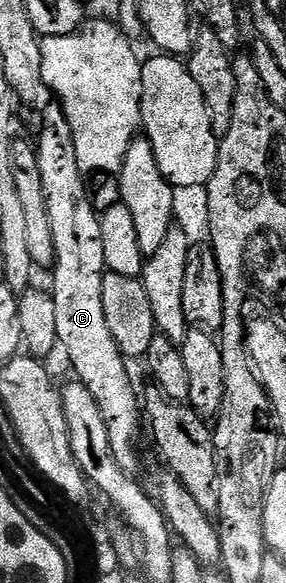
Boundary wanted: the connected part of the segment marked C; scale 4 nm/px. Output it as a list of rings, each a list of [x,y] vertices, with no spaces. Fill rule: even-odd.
[[[52,104],[47,110],[47,121],[43,124],[43,129],[39,132],[39,140],[37,139],[37,162],[41,162],[41,186],[45,190],[45,198],[49,206],[49,226],[53,230],[53,246],[55,247],[55,262],[53,265],[53,273],[55,277],[51,280],[49,291],[53,298],[53,306],[57,313],[57,334],[59,335],[58,347],[67,351],[67,356],[71,359],[71,368],[75,371],[74,375],[89,390],[89,394],[93,394],[93,398],[97,398],[97,406],[101,406],[101,418],[105,418],[105,426],[109,426],[109,442],[113,442],[113,456],[117,458],[119,465],[126,472],[132,474],[138,473],[139,468],[139,424],[141,428],[141,396],[135,393],[135,388],[131,385],[131,380],[127,377],[128,361],[119,353],[117,342],[113,342],[113,334],[109,334],[109,326],[105,326],[105,309],[101,302],[101,282],[103,281],[103,273],[107,271],[105,266],[105,249],[101,247],[101,222],[99,221],[100,213],[93,210],[93,206],[87,197],[87,182],[85,173],[77,166],[77,150],[73,146],[73,134],[69,130],[69,122],[63,114],[63,109]]]

